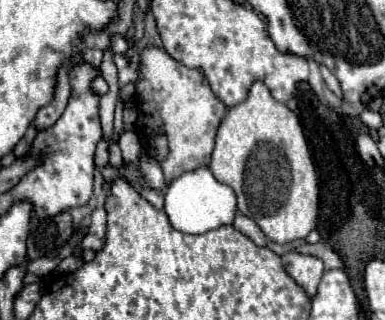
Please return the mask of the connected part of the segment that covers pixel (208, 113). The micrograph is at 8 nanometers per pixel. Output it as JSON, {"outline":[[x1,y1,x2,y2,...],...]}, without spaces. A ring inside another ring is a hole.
{"outline":[[146,48,140,60,140,126,136,132,146,140,154,132,164,132,168,138,170,152,162,162,162,170,168,180,178,178,184,170,194,170,196,166,208,166,210,154,214,150,216,130,226,114,226,106,210,90,208,80,200,70,192,70,176,62,170,54,160,48]]}

